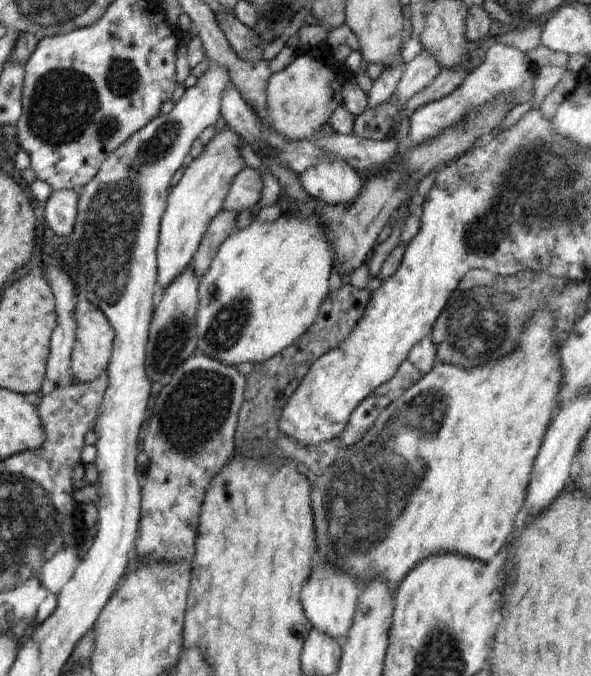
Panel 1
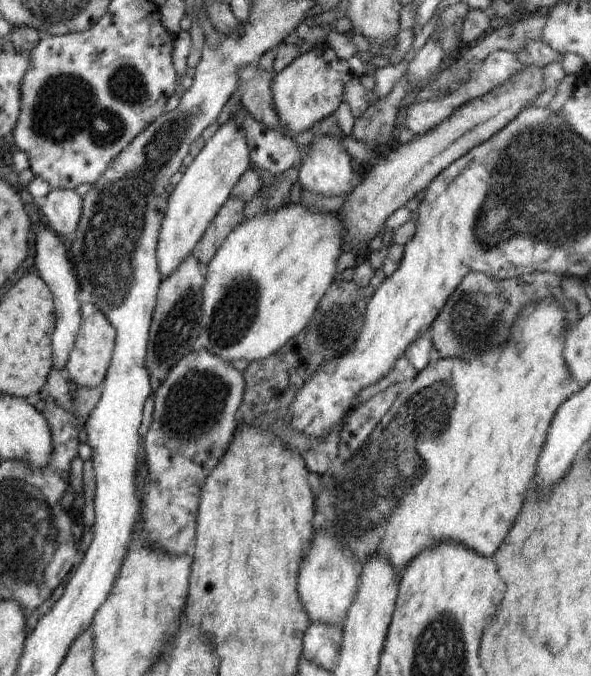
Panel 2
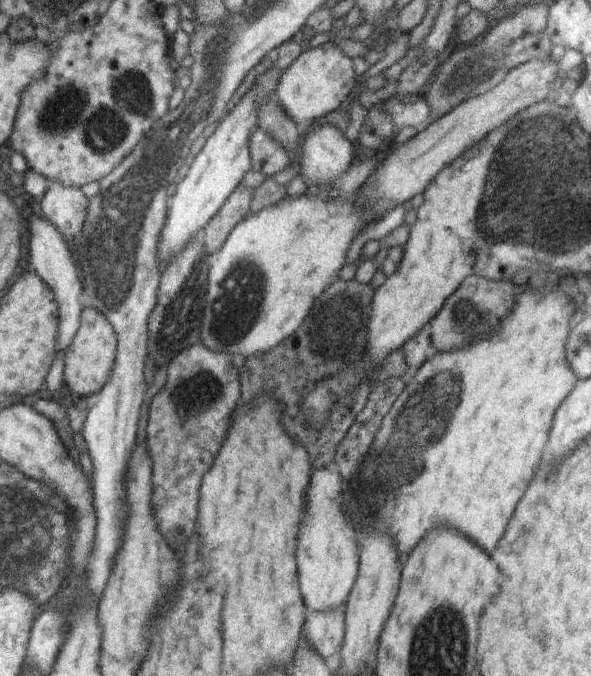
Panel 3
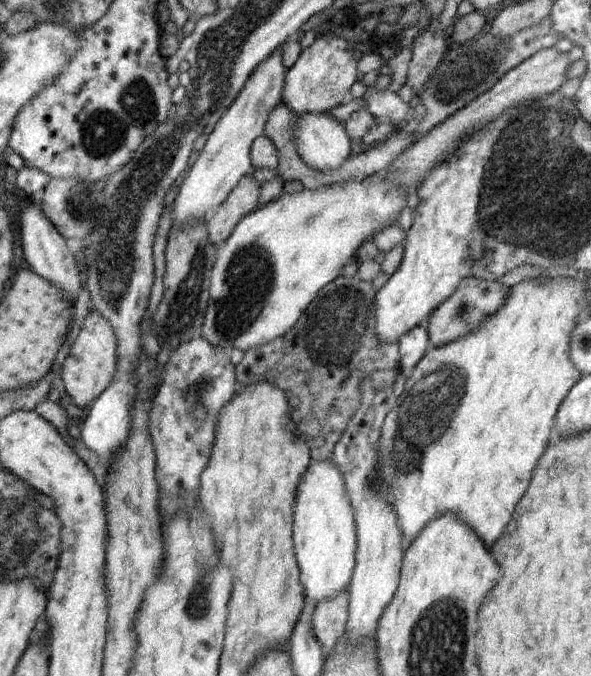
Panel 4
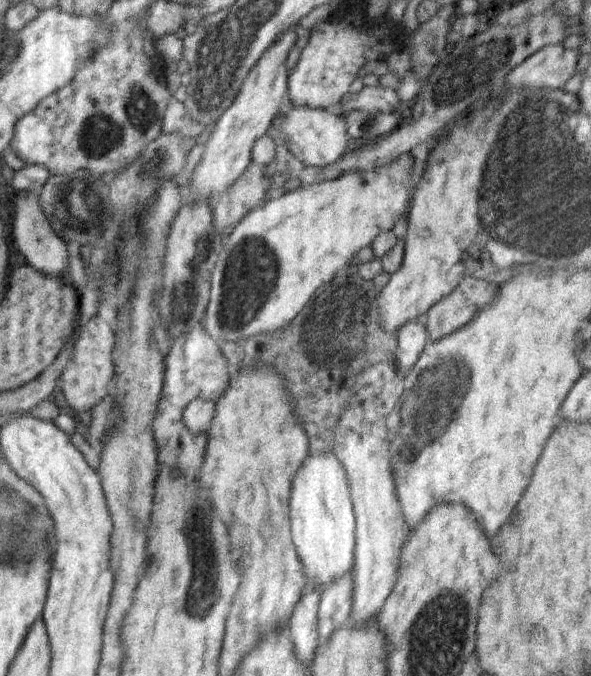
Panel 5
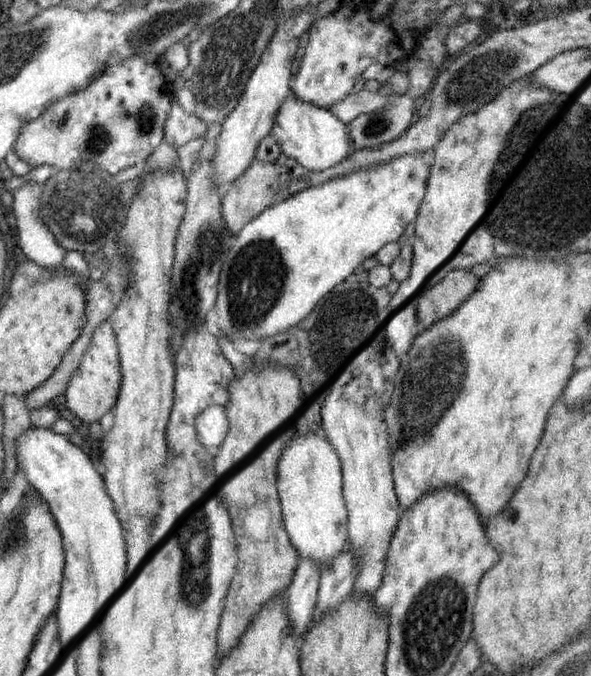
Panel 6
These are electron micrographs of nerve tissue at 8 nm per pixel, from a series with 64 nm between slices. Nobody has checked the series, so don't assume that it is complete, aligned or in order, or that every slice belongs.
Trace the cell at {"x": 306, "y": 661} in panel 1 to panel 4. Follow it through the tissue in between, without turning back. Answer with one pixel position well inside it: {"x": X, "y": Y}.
{"x": 330, "y": 622}

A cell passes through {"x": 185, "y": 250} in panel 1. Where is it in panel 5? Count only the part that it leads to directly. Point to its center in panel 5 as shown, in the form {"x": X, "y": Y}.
{"x": 229, "y": 151}

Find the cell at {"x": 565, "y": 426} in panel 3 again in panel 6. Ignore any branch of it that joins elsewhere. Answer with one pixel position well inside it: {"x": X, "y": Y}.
{"x": 589, "y": 384}

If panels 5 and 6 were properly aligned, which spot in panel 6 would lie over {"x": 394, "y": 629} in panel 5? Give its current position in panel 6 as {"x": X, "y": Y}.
{"x": 388, "y": 624}

